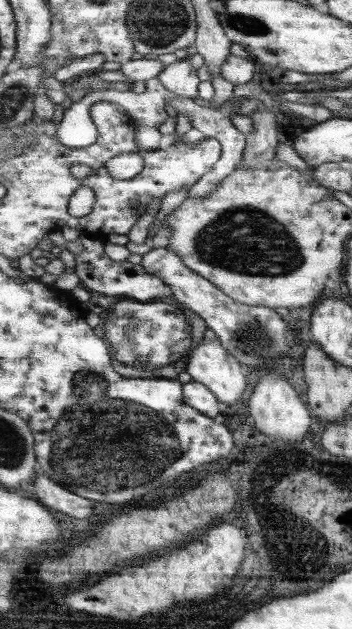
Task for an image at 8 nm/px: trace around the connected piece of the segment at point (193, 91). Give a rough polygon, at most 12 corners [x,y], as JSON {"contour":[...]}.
{"contour":[[177,60],[158,78],[171,93],[200,101],[201,75]]}

